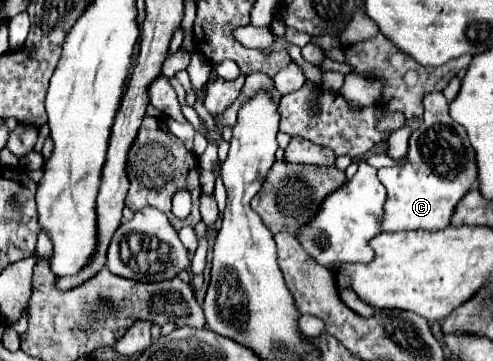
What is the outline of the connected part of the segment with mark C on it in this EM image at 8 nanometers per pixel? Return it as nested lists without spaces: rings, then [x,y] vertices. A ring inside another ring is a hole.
[[[431,93],[423,99],[423,125],[409,137],[409,151],[401,165],[379,169],[377,177],[387,189],[383,231],[441,231],[451,225],[457,203],[477,181],[475,149],[467,131],[449,115],[449,103],[443,93]]]

